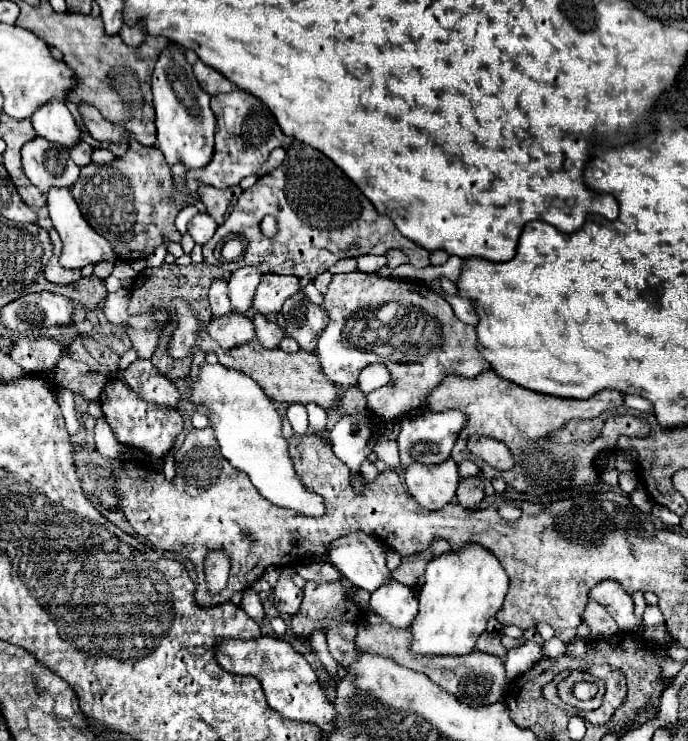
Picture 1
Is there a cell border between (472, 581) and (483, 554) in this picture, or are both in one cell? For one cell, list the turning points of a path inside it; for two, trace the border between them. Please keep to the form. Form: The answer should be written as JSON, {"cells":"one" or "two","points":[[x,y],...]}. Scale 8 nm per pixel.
{"cells":"one","points":[[472,576]]}

